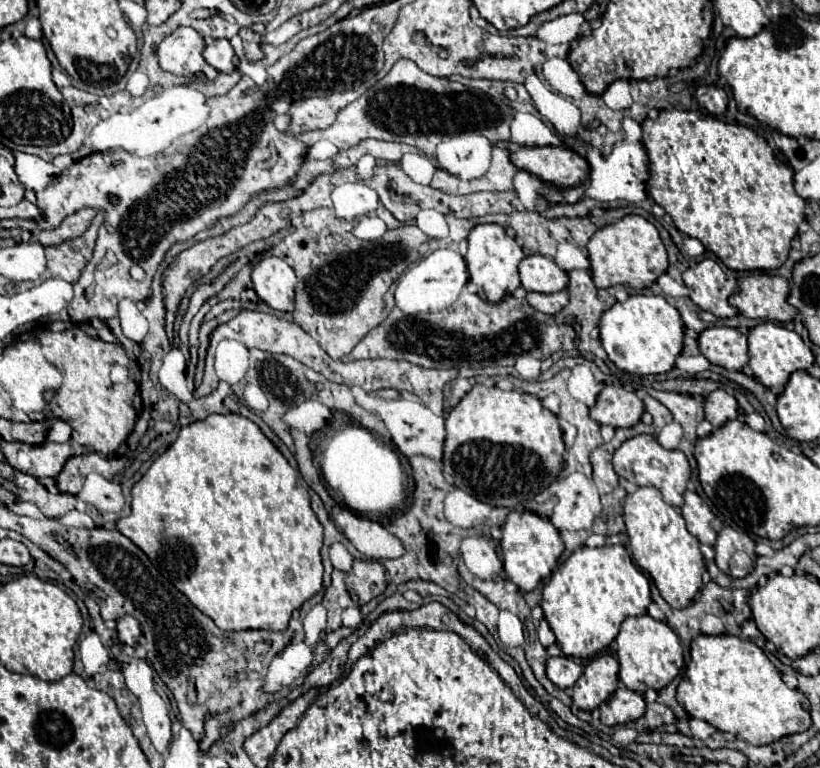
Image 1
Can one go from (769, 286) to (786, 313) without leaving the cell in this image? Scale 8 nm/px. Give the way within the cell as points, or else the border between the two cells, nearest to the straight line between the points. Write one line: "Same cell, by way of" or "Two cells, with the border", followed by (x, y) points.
Same cell, by way of (770, 295)

